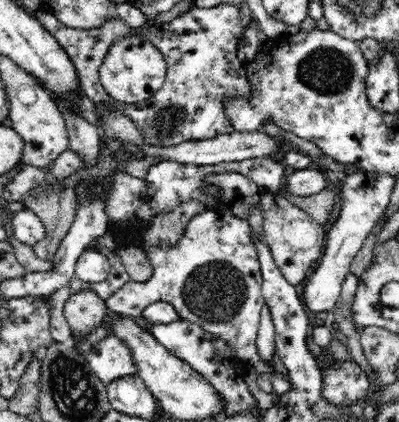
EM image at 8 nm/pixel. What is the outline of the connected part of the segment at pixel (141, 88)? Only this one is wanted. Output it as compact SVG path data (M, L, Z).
M143 33L122 38L104 58L99 77L110 97L121 103L140 103L164 84L167 67L164 56L143 36Z

